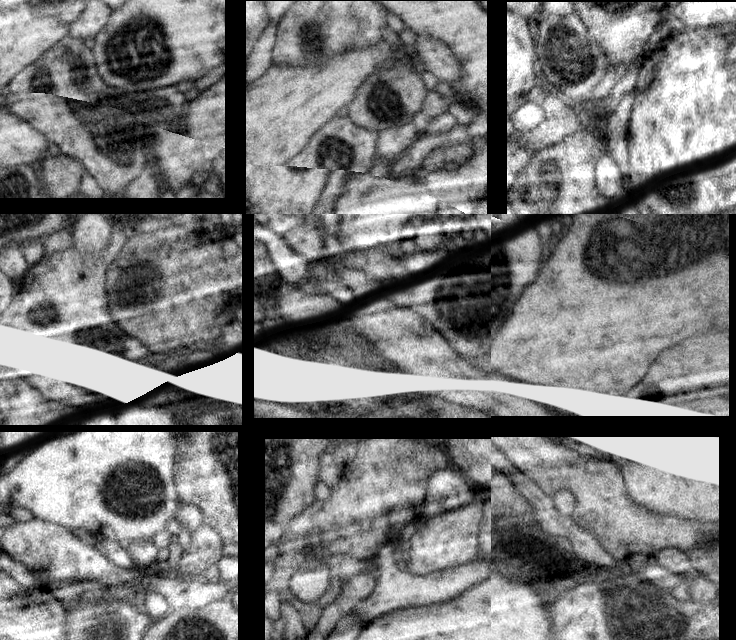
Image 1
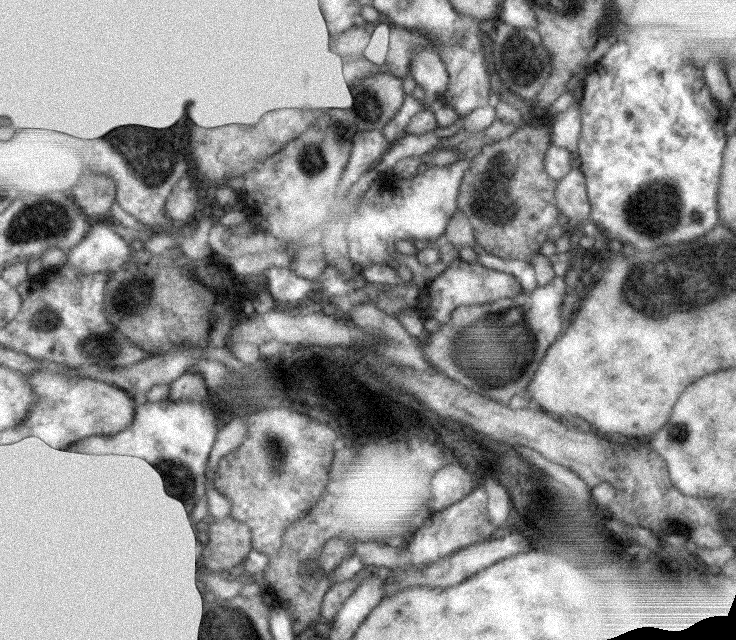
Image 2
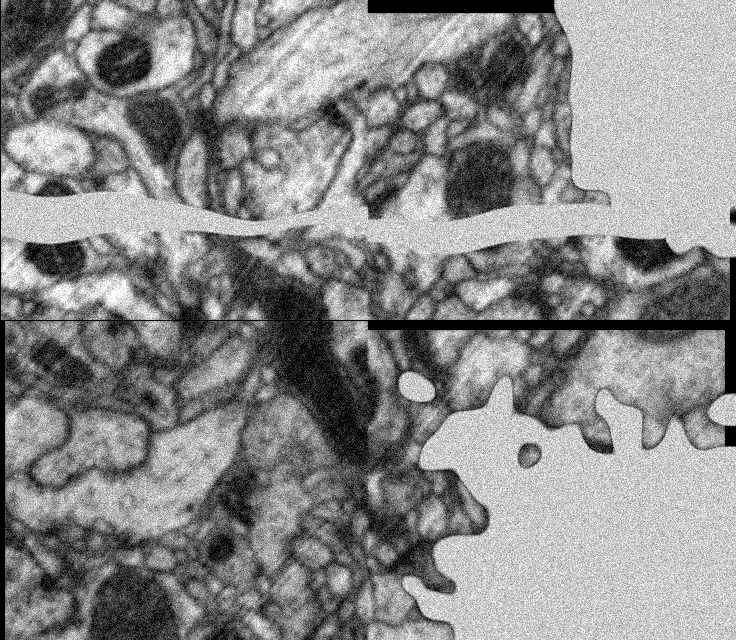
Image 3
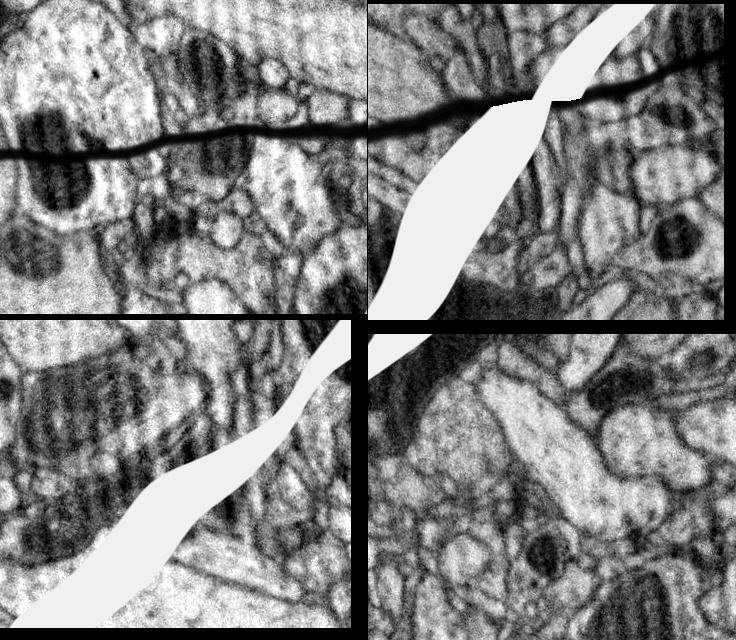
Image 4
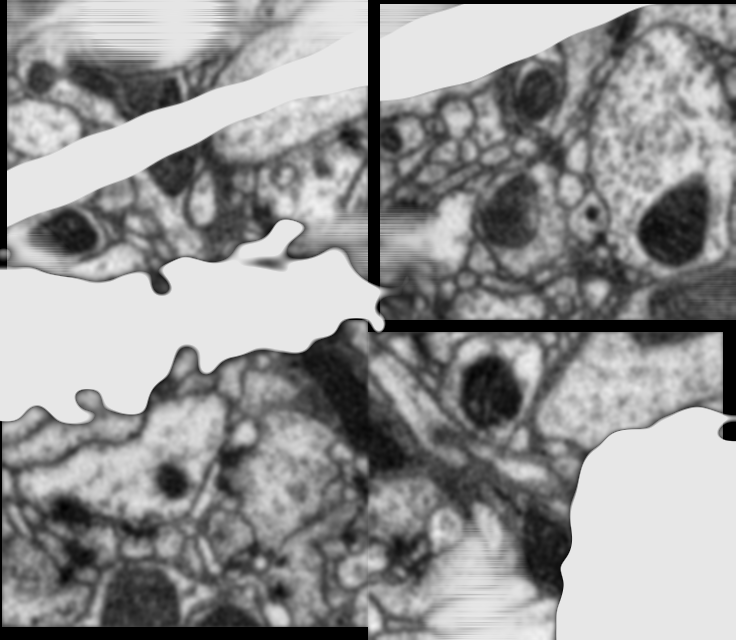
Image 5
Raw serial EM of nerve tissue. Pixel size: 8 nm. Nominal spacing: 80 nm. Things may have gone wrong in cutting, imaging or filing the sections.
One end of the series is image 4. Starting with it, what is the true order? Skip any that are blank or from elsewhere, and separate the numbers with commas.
4, 3, 5, 2, 1

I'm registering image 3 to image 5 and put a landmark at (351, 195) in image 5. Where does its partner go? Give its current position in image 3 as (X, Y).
(337, 178)

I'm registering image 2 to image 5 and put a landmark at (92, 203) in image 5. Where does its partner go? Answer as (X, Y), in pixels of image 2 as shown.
(78, 193)

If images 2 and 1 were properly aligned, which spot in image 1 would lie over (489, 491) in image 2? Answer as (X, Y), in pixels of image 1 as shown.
(482, 498)

